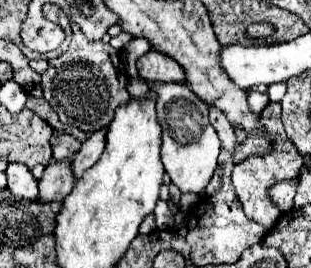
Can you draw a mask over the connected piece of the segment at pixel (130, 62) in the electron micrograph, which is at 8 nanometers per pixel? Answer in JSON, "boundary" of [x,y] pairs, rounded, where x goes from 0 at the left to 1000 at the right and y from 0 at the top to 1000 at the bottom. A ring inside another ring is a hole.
{"boundary":[[[431,142],[399,175],[399,228],[408,246],[408,272],[421,287],[447,287],[441,257],[434,257],[441,205],[466,205],[479,183],[486,183],[486,168],[466,142]]]}

